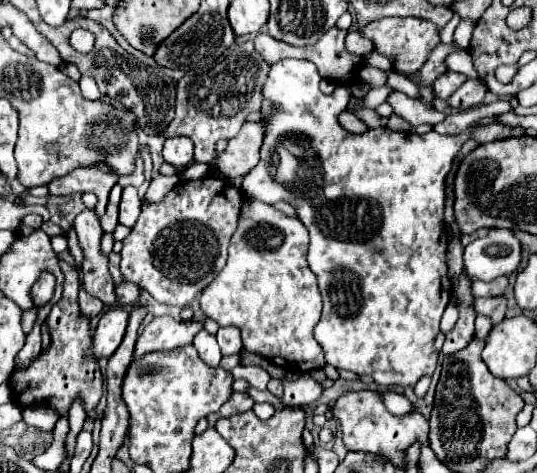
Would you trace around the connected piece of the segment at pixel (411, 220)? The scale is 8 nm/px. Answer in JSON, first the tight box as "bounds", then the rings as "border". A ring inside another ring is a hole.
{"bounds":[242,58,498,388],"border":[[[286,58],[270,68],[262,96],[272,102],[272,112],[260,118],[264,124],[260,162],[242,176],[242,190],[264,204],[280,200],[292,204],[302,224],[310,230],[308,262],[318,276],[324,298],[322,318],[314,328],[314,336],[324,350],[326,364],[360,376],[370,374],[374,382],[384,388],[414,386],[420,376],[432,374],[436,368],[438,354],[434,350],[434,338],[440,332],[440,318],[452,292],[452,284],[446,276],[446,174],[472,132],[480,126],[496,124],[498,116],[482,118],[456,136],[442,136],[434,130],[428,134],[394,132],[390,128],[350,134],[338,122],[339,114],[347,108],[352,96],[349,86],[337,84],[330,96],[324,96],[318,88],[318,80],[322,78],[316,66],[306,60]],[[280,146],[300,158],[298,170],[288,176],[278,174],[280,154],[276,148]]]}

